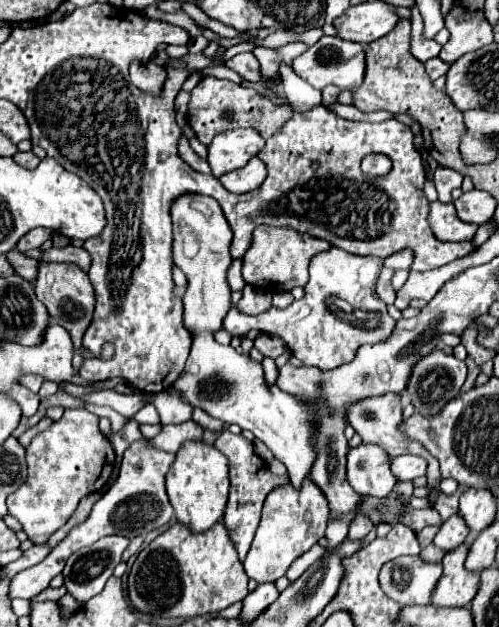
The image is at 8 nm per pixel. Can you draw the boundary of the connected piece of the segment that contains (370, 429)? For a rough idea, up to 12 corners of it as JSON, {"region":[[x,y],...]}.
{"region":[[400,395],[364,399],[348,421],[364,443],[380,445],[390,457],[412,453],[428,461],[428,485],[440,495],[434,457],[404,439]]}

